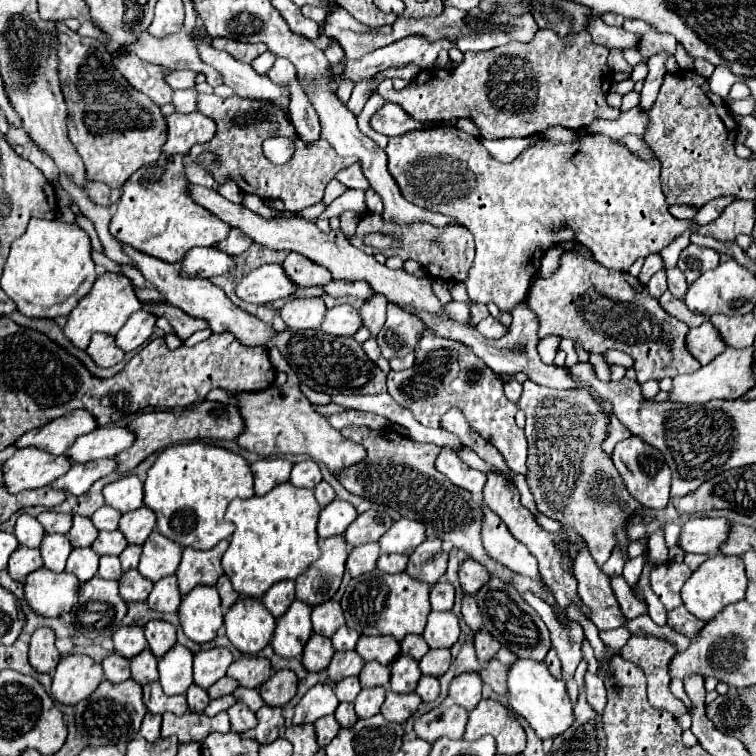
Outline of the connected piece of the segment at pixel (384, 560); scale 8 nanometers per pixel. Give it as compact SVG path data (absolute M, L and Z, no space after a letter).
M382 554L378 558L378 568L382 572L404 572L406 570L406 564L408 564L408 556L402 556L402 554Z

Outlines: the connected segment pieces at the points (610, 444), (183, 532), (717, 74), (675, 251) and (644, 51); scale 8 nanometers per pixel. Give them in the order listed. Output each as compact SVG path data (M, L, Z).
M604 402L602 404L602 412L608 416L608 436L604 438L604 442L602 442L602 450L604 450L604 454L612 454L612 450L614 450L614 446L620 442L620 440L626 440L630 434L628 434L628 430L622 426L622 422L614 416L614 412L612 412L612 406L608 404L608 402Z
M188 442L174 444L160 452L144 482L144 506L156 512L156 528L160 534L180 546L208 550L234 532L232 522L224 520L226 506L234 498L254 496L250 464L226 448Z
M716 66L714 74L708 79L710 90L725 99L731 86L736 82L742 82L742 78L736 78L726 66Z
M686 230L686 232L684 232L684 236L676 238L672 244L668 244L668 246L660 252L660 256L662 256L662 258L664 258L664 262L666 262L666 268L676 266L680 252L690 244L690 236L692 236L692 232L694 232L694 230Z
M624 20L622 24L624 30L636 32L644 38L640 42L640 54L645 58L650 58L654 54L665 52L674 55L676 52L676 39L671 34L656 34L646 22L642 20Z

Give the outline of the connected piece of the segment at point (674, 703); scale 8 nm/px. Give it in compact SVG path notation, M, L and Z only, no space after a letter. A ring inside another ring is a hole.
M632 635L620 652L624 660L636 662L644 670L648 680L648 702L656 708L668 710L674 716L682 716L686 714L686 708L676 696L670 694L668 688L668 662L674 654L676 648L672 642L644 635Z

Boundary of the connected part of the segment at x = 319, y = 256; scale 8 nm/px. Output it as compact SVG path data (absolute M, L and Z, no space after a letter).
M190 184L188 186L188 196L200 204L202 208L210 210L216 218L226 222L230 228L242 230L248 238L252 238L256 244L262 244L270 250L286 250L286 252L298 252L306 258L310 258L314 264L330 270L332 280L366 280L374 290L384 294L392 302L400 304L410 304L414 308L424 308L428 312L440 312L446 314L448 318L468 324L470 320L470 306L468 302L452 302L448 306L442 306L440 300L434 296L430 280L428 278L416 278L404 270L390 270L388 266L382 266L376 262L374 256L364 254L362 250L354 248L348 238L344 236L342 230L330 230L330 232L320 232L318 226L310 220L304 218L280 218L280 220L264 220L258 214L250 212L248 208L240 204L232 204L226 198L222 198L216 190L208 190L204 186Z

